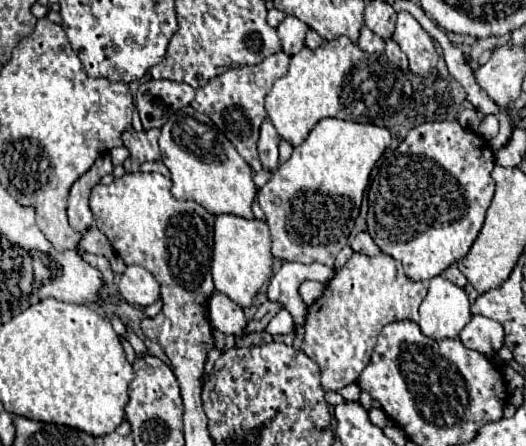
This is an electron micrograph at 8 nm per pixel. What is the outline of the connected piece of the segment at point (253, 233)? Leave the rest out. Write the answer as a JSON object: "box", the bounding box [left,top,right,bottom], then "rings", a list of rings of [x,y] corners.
{"box":[211,214,273,308],"rings":[[[219,214],[215,216],[213,228],[215,228],[215,244],[213,244],[211,276],[215,282],[215,290],[227,294],[241,308],[247,308],[251,306],[255,294],[271,274],[273,256],[271,256],[269,226],[265,220],[257,218],[247,220],[235,214]]]}

